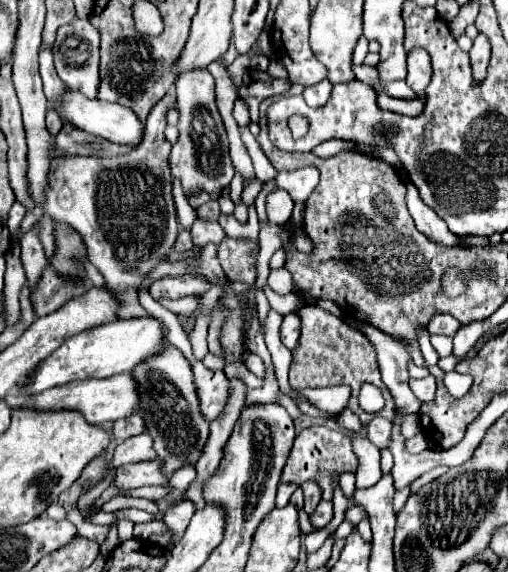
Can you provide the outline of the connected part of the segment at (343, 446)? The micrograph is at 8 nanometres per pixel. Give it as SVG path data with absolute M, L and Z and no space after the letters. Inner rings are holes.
M309 426L297 434L295 444L291 448L291 454L287 458L287 464L283 468L281 482L293 482L293 484L301 486L303 482L313 480L323 490L323 498L331 500L331 496L333 496L333 488L331 488L333 474L353 472L353 470L357 470L357 466L359 466L359 462L357 462L357 456L353 452L351 438L345 432L333 430L327 426Z

